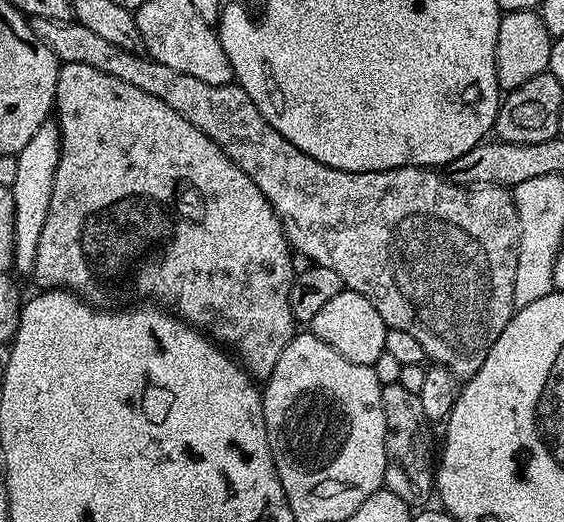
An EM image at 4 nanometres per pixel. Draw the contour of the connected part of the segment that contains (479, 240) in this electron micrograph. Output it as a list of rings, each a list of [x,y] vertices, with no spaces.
[[[35,16],[32,17],[31,23],[37,37],[57,55],[61,64],[95,66],[95,70],[103,70],[103,74],[111,74],[111,78],[119,78],[119,82],[131,82],[131,86],[139,86],[139,90],[143,90],[143,94],[151,94],[151,98],[159,98],[159,102],[167,102],[167,106],[171,106],[171,110],[183,114],[183,118],[187,118],[187,122],[191,122],[191,126],[199,126],[199,130],[203,130],[203,134],[207,134],[207,138],[216,142],[231,158],[231,162],[235,162],[243,170],[243,174],[247,174],[247,178],[251,178],[251,182],[255,182],[255,186],[259,186],[259,190],[263,190],[267,202],[271,202],[271,206],[279,218],[282,230],[285,231],[285,238],[289,242],[290,249],[298,257],[306,256],[309,259],[306,261],[312,262],[314,265],[327,270],[335,270],[335,274],[339,274],[342,285],[348,291],[363,294],[363,298],[367,298],[371,302],[371,306],[375,306],[375,310],[379,310],[379,318],[383,318],[386,328],[404,330],[405,333],[412,334],[418,340],[419,346],[423,346],[426,357],[432,363],[443,365],[454,378],[461,382],[470,380],[479,370],[479,366],[483,366],[483,358],[487,358],[491,346],[495,346],[499,334],[503,334],[507,322],[513,317],[515,311],[513,307],[515,266],[517,265],[517,240],[521,236],[521,227],[517,224],[517,208],[513,204],[513,193],[508,187],[495,184],[482,184],[480,186],[455,184],[452,179],[445,177],[444,180],[440,176],[442,174],[440,171],[427,168],[392,168],[382,172],[335,170],[323,162],[315,162],[315,158],[303,154],[303,150],[299,150],[291,142],[287,142],[287,138],[283,138],[283,134],[279,134],[279,130],[275,130],[275,126],[271,126],[267,122],[267,118],[263,118],[263,114],[259,114],[255,102],[251,102],[251,98],[247,98],[247,94],[242,88],[238,88],[236,83],[211,86],[207,82],[199,82],[199,78],[191,78],[191,74],[179,74],[179,70],[171,70],[171,66],[163,66],[159,62],[149,59],[148,55],[119,50],[119,46],[99,38],[99,34],[95,34],[95,30],[87,30],[87,26],[76,23],[72,19],[56,20],[55,18]]]

